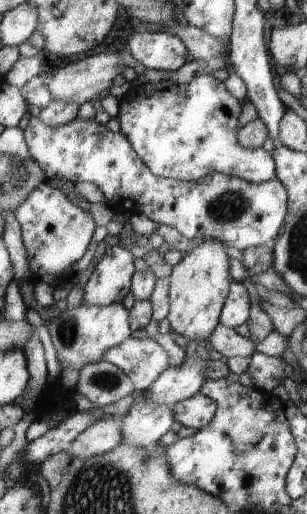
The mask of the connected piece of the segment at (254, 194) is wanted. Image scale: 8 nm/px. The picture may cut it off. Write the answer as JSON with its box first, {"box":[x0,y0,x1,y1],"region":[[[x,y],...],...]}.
{"box":[24,117,288,252],"region":[[[31,117],[24,134],[31,157],[45,170],[47,180],[67,178],[75,183],[96,183],[105,194],[107,205],[114,211],[121,207],[122,213],[141,213],[161,226],[178,229],[186,238],[211,238],[244,252],[250,247],[273,244],[288,218],[288,189],[279,178],[263,183],[250,182],[224,173],[210,173],[199,182],[162,178],[149,169],[123,132],[111,131],[106,124],[99,124],[94,119],[76,119],[67,125],[51,127],[41,118]]]}

